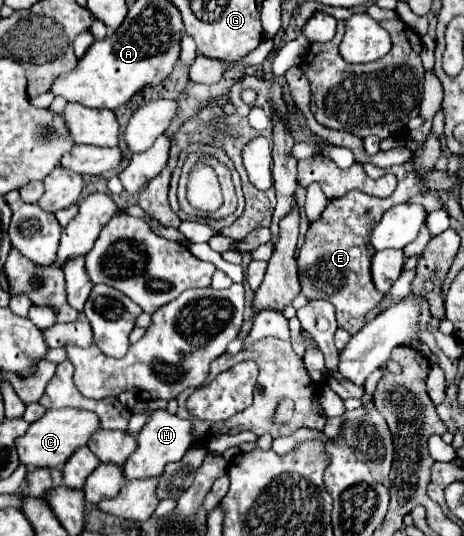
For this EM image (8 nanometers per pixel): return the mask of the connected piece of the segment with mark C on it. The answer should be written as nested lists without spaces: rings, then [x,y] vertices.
[[[50,409],[46,411],[44,417],[40,417],[38,421],[34,421],[26,435],[18,439],[16,447],[18,447],[18,455],[20,455],[20,463],[26,463],[30,469],[38,469],[38,467],[58,467],[62,469],[64,463],[74,455],[76,449],[88,445],[90,437],[100,429],[98,427],[98,415],[94,415],[92,411],[84,411],[84,409]]]

